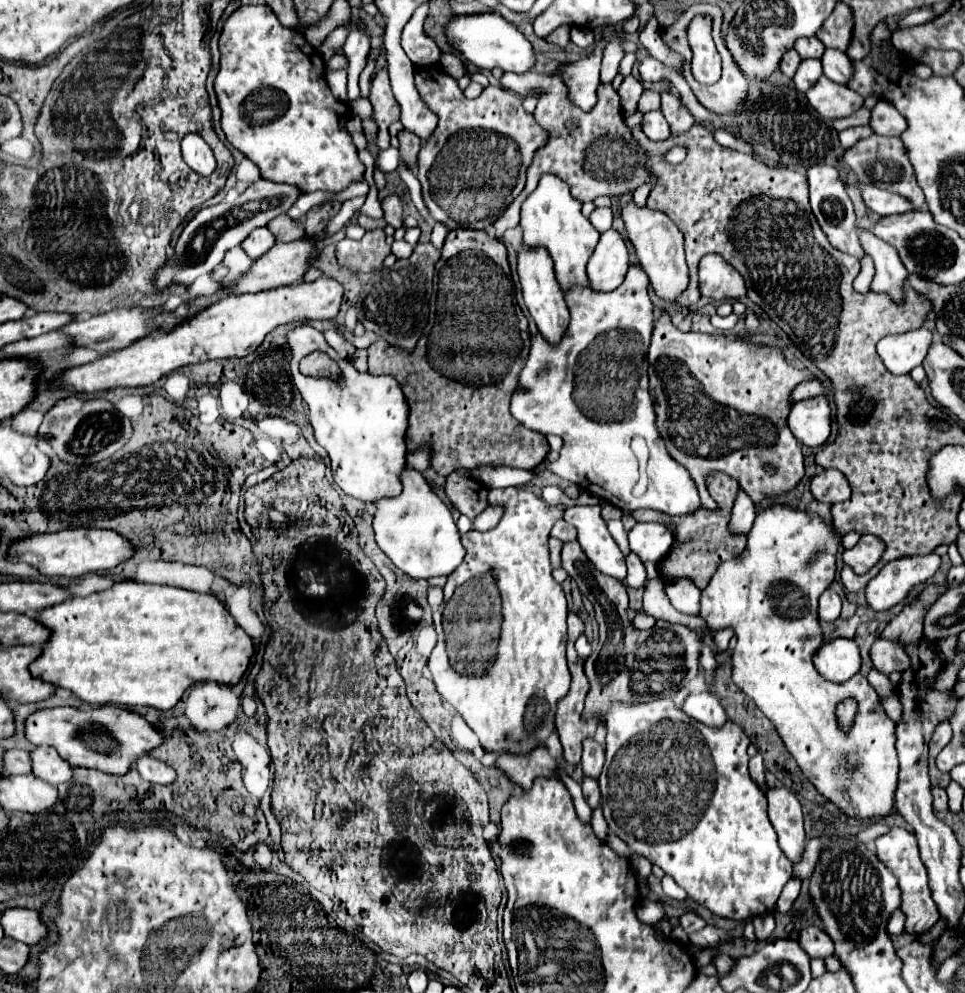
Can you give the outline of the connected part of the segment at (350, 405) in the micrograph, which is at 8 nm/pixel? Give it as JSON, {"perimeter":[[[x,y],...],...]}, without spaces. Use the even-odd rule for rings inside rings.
{"perimeter":[[[311,326],[293,328],[287,334],[287,340],[293,352],[291,374],[295,386],[309,408],[309,420],[317,442],[329,452],[333,480],[337,486],[351,498],[357,498],[365,504],[399,496],[401,472],[407,466],[405,430],[409,406],[405,404],[405,396],[397,380],[393,380],[393,376],[359,374],[353,364],[349,360],[341,360],[339,354],[325,342],[323,334]],[[315,350],[325,352],[339,364],[343,372],[341,384],[325,378],[303,378],[299,372],[299,362]]]}

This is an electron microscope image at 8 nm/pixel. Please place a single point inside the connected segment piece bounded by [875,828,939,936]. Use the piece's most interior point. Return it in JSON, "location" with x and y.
{"location":[898,850]}

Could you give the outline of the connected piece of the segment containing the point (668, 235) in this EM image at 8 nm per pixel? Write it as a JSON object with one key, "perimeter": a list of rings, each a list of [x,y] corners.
{"perimeter":[[[629,202],[623,208],[623,222],[627,226],[629,240],[633,242],[635,250],[637,250],[641,268],[649,276],[655,294],[663,300],[675,302],[675,298],[689,284],[689,270],[685,264],[685,252],[683,252],[683,234],[663,212],[639,208],[639,206],[635,206],[635,202]]]}

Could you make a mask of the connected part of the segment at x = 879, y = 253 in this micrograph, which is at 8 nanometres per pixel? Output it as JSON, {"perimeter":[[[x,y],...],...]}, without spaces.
{"perimeter":[[[857,226],[857,236],[859,236],[863,250],[875,262],[877,274],[875,274],[875,280],[871,284],[871,290],[887,292],[891,298],[901,300],[903,298],[903,286],[905,286],[909,272],[901,264],[897,250],[891,244],[885,244],[881,238],[877,238],[873,234],[873,230],[865,230],[865,228]]]}

